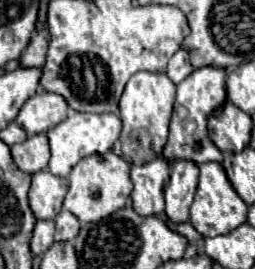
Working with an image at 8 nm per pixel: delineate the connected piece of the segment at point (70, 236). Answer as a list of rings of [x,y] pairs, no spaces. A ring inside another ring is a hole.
[[[62,211],[56,217],[56,235],[54,235],[54,241],[74,241],[78,229],[80,229],[80,221],[76,217],[72,217],[72,213]]]

